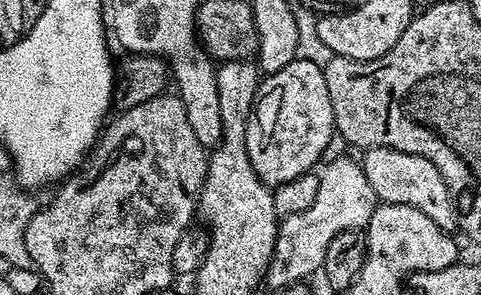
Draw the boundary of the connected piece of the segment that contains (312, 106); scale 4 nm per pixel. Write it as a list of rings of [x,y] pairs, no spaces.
[[[293,60],[284,66],[284,70],[276,70],[261,77],[258,93],[248,118],[248,158],[252,162],[252,170],[266,184],[277,186],[284,182],[292,182],[292,178],[300,178],[305,172],[315,167],[321,156],[327,155],[329,140],[336,134],[334,115],[332,114],[332,98],[328,98],[328,82],[324,82],[323,67],[315,62]]]

